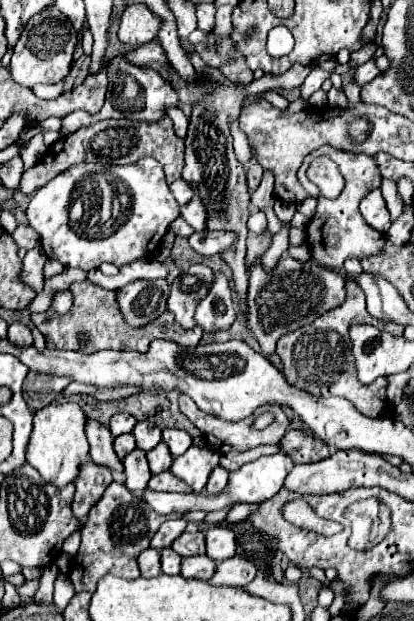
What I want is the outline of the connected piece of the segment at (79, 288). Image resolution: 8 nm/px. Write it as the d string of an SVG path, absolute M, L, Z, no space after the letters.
M88 281L72 283L70 291L74 293L74 305L64 317L54 315L54 311L32 315L34 325L46 337L48 349L70 349L70 351L78 351L78 353L94 353L100 349L120 349L120 351L142 351L144 353L148 349L150 341L154 341L154 339L172 339L172 341L180 343L182 347L196 347L200 343L202 327L198 327L198 325L194 329L178 327L178 323L176 323L174 315L170 315L170 311L166 311L162 317L154 319L154 323L134 329L122 319L114 291L102 289Z

